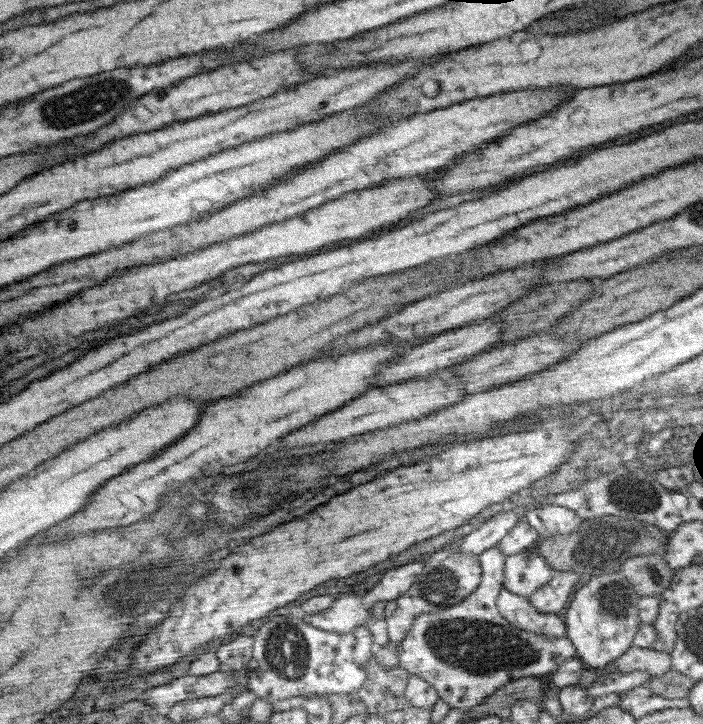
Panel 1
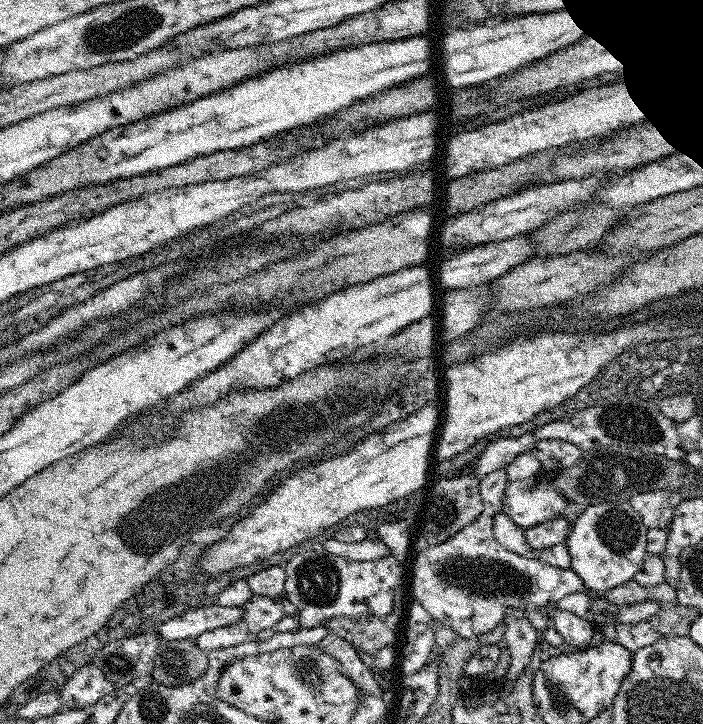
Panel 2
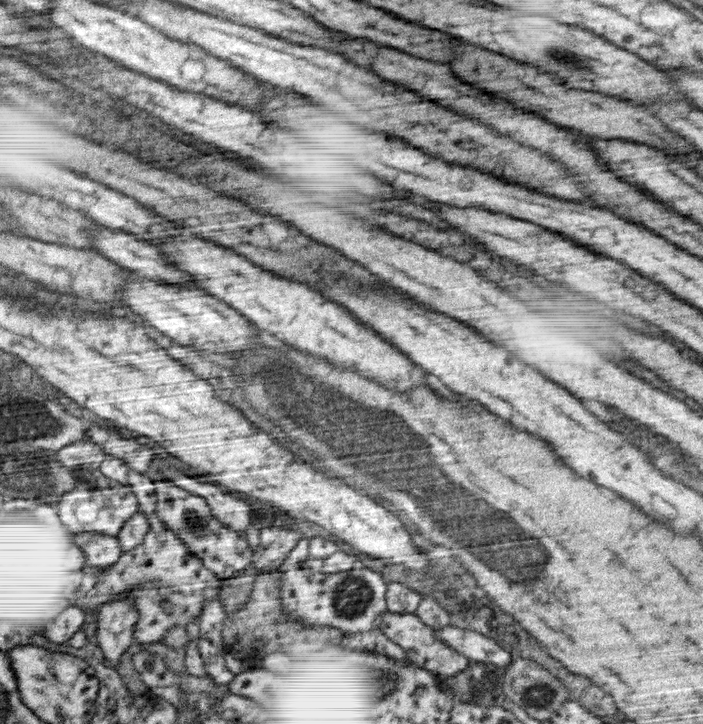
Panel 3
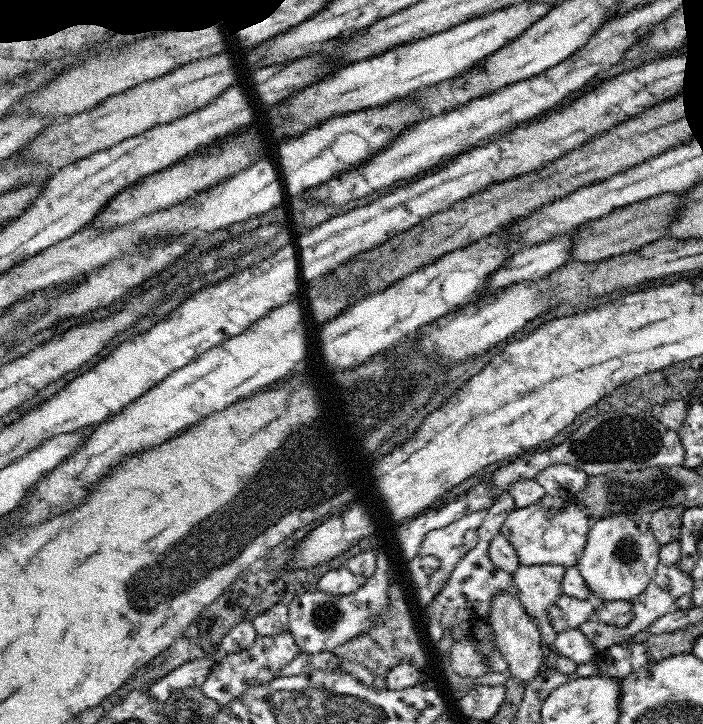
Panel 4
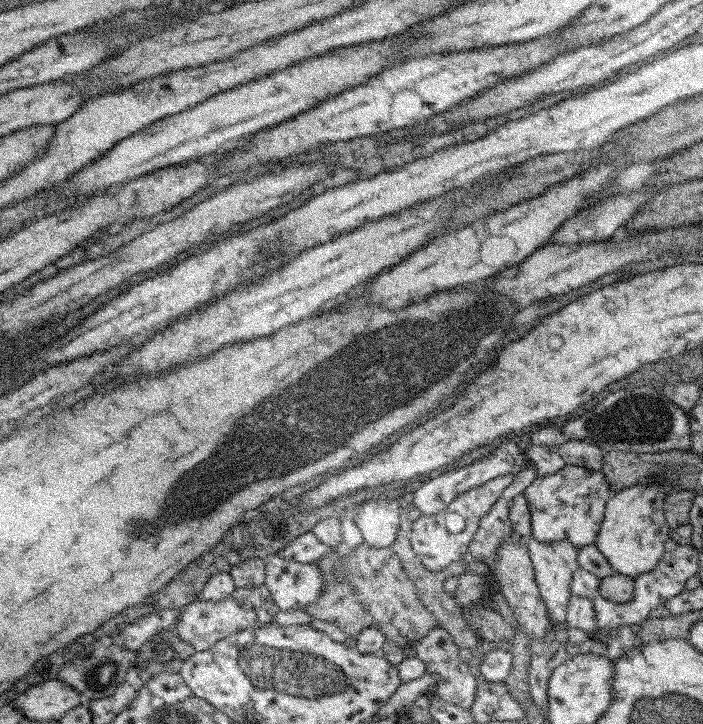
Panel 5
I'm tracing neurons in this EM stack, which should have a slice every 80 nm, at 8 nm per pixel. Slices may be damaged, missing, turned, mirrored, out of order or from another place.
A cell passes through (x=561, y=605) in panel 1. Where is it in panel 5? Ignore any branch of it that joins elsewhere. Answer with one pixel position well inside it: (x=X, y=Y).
(x=553, y=563)

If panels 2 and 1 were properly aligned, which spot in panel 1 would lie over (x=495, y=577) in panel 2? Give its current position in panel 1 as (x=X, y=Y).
(x=496, y=646)

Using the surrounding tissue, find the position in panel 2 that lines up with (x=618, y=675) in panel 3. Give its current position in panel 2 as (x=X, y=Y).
(x=36, y=643)

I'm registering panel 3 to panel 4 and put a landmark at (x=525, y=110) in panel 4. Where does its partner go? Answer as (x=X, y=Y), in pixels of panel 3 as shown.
(x=106, y=85)

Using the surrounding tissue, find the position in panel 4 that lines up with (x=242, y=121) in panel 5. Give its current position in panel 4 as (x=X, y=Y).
(x=227, y=166)

